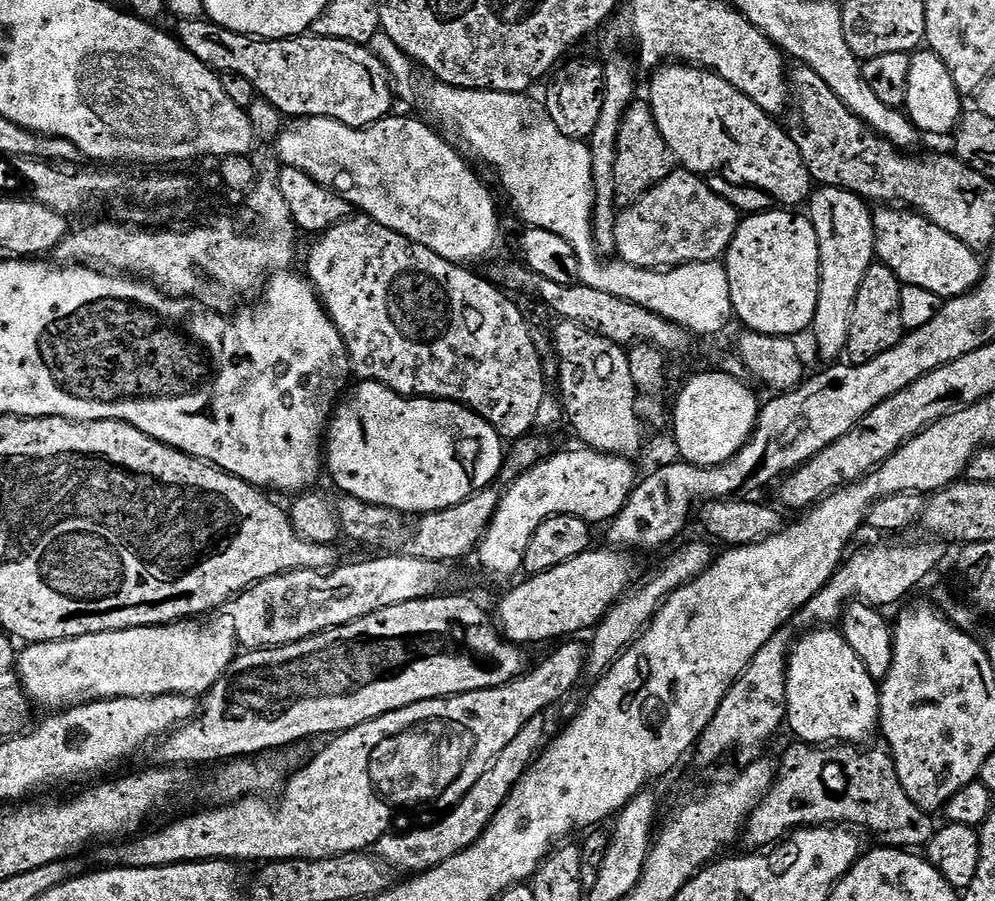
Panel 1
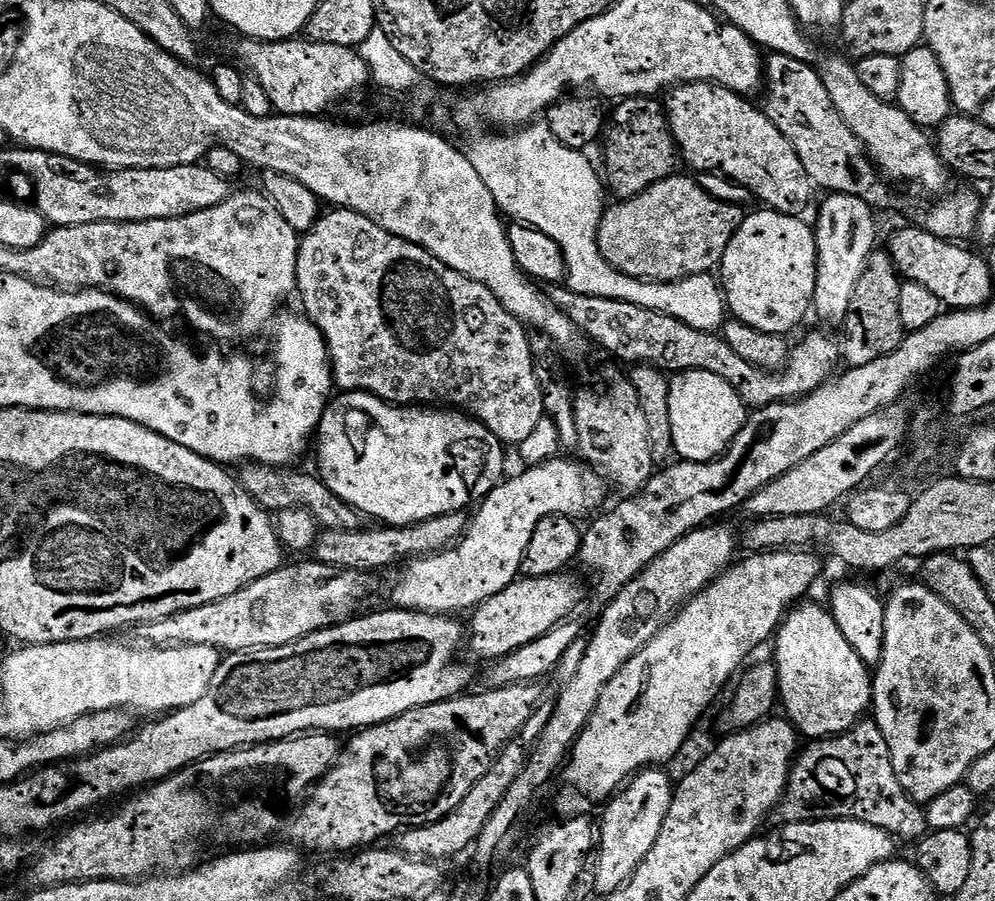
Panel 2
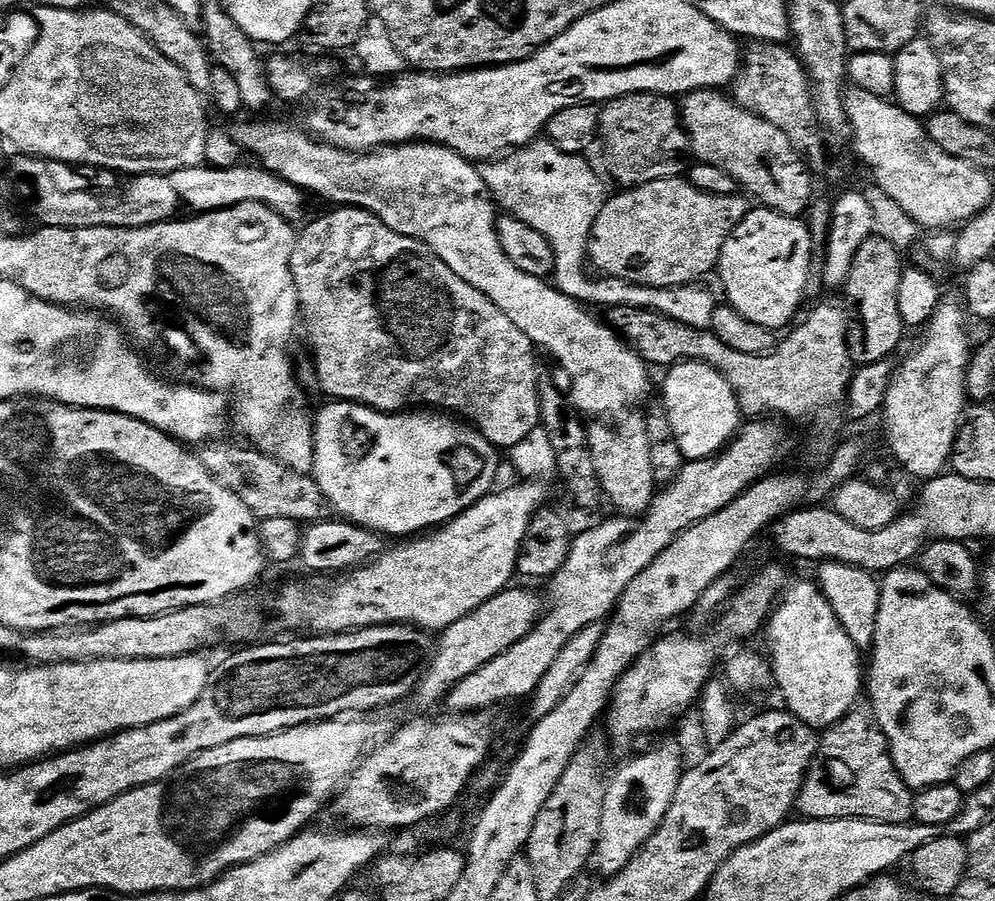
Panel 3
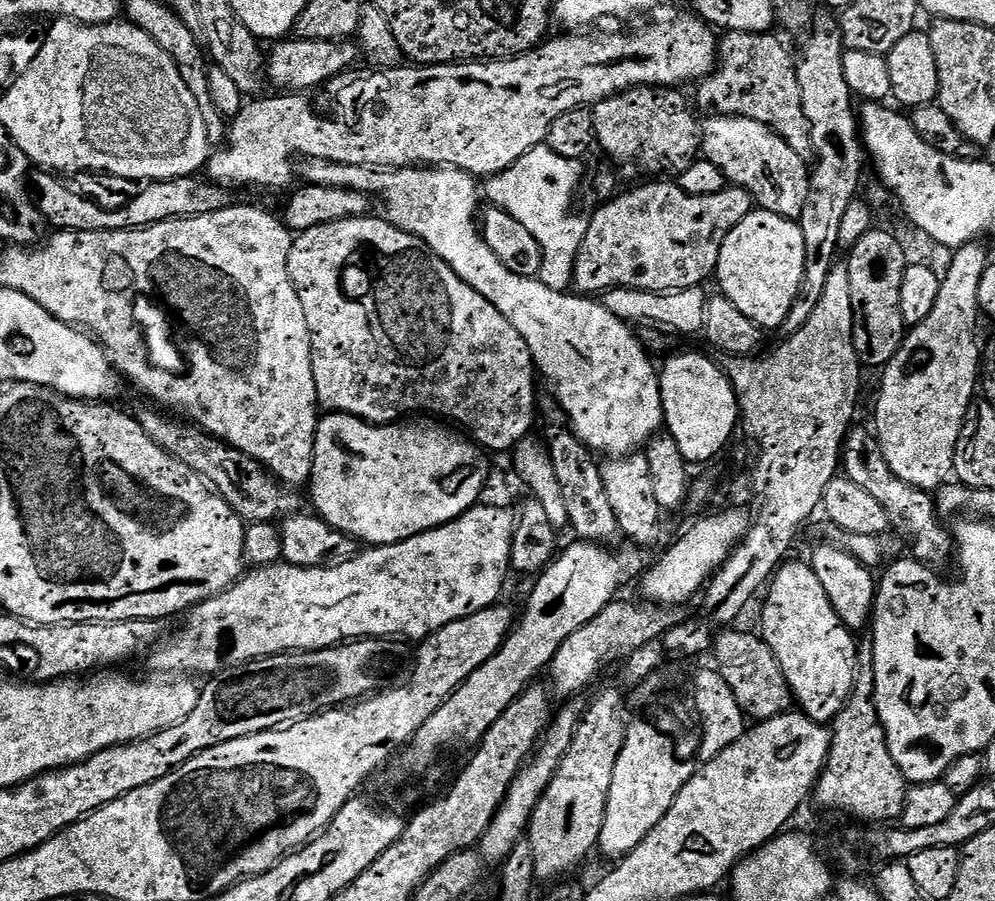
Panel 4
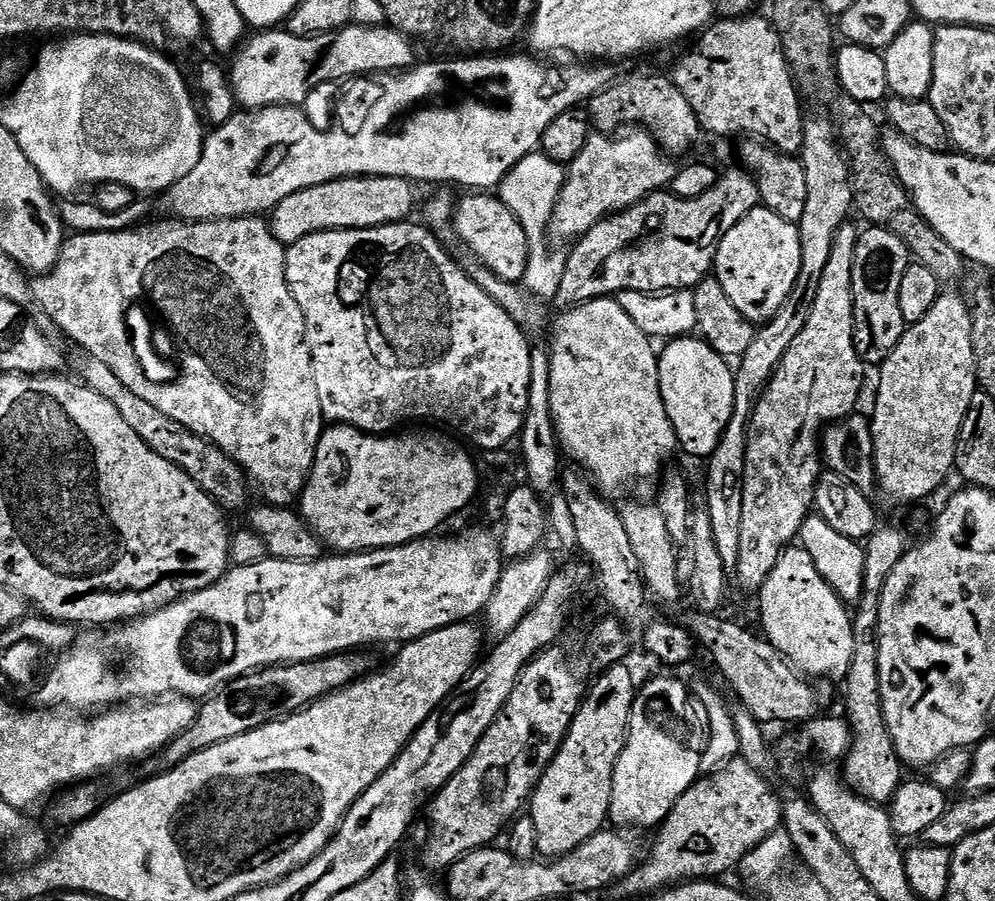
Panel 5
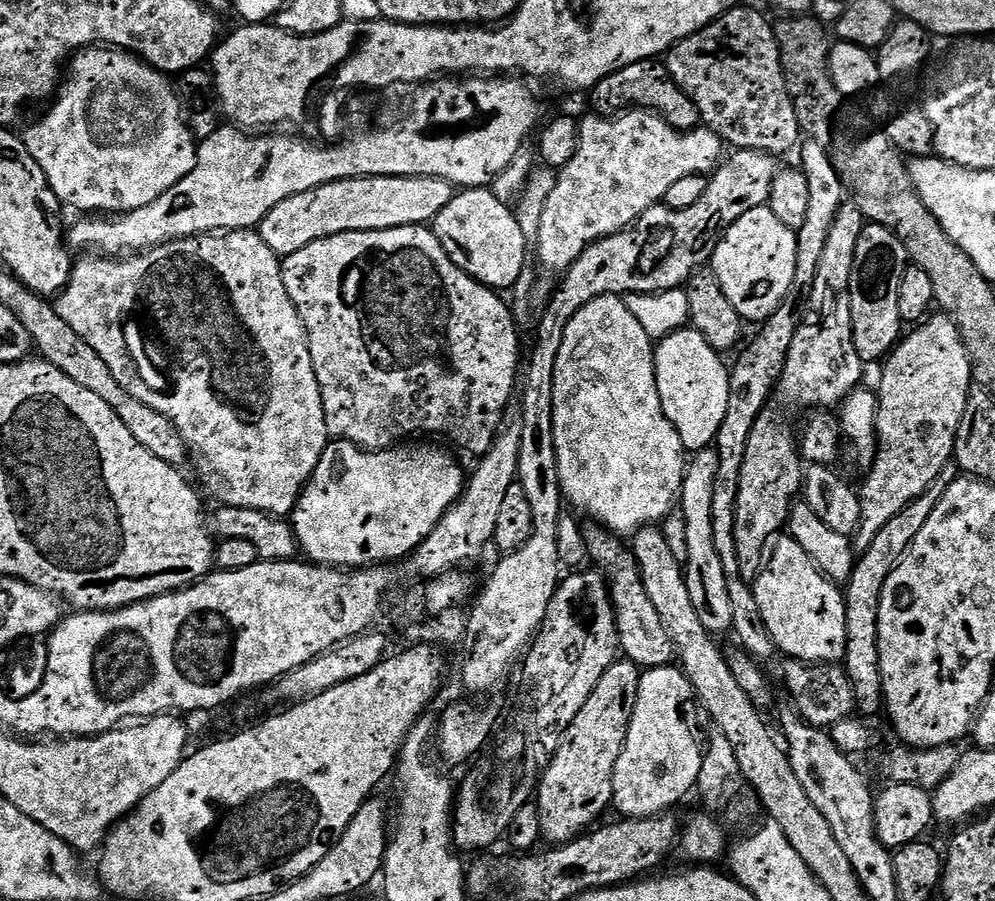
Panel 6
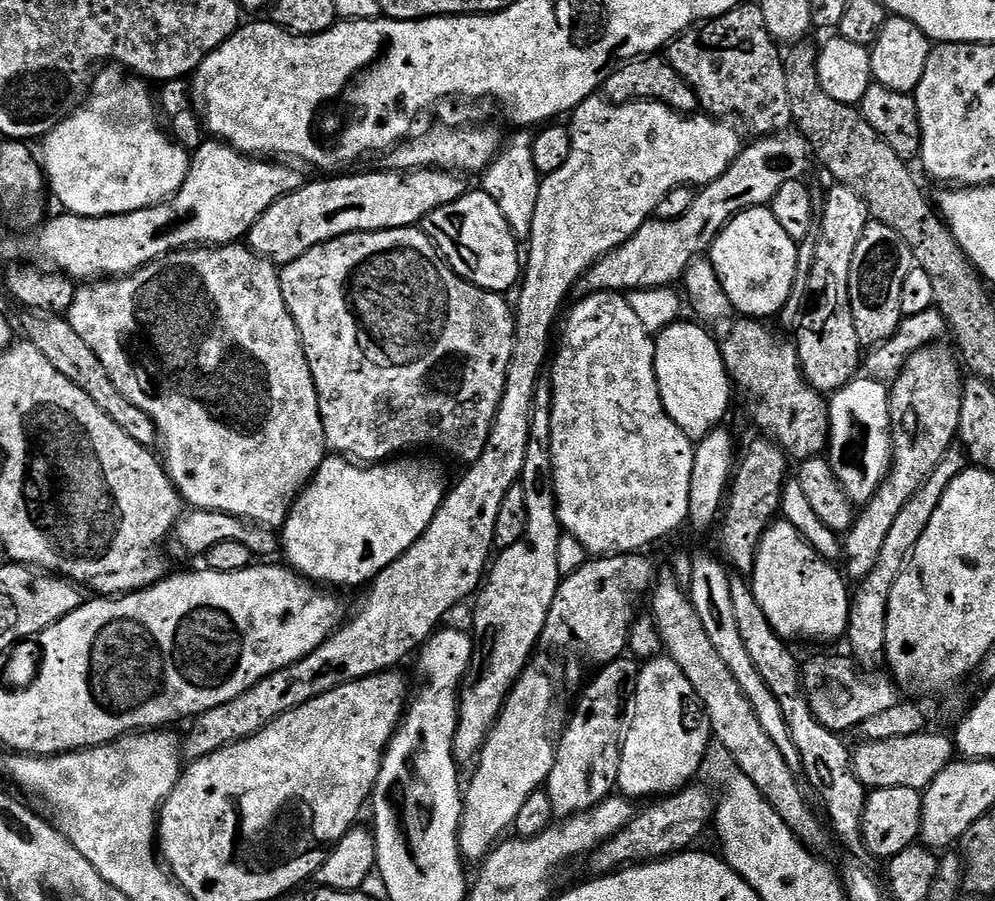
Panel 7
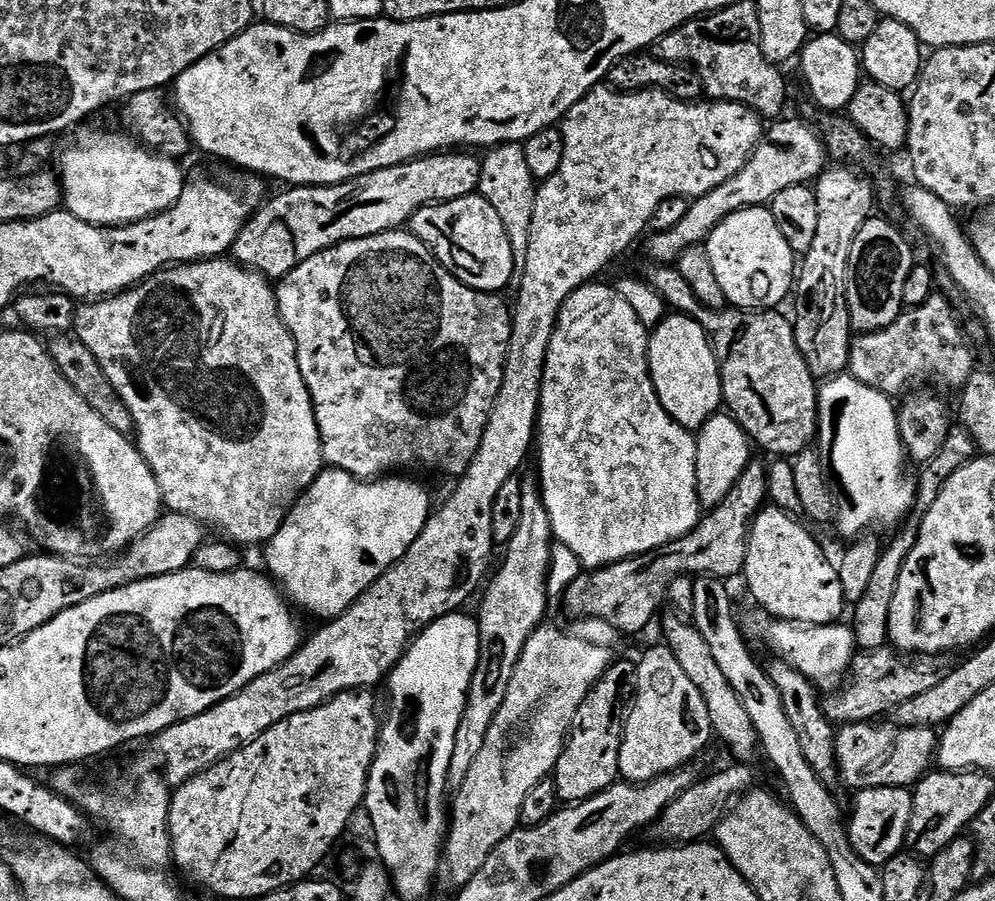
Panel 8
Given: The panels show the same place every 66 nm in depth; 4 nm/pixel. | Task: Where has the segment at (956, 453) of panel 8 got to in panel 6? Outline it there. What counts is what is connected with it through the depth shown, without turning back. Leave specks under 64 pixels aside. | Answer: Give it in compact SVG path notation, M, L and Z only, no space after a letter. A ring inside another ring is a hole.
M949 462L930 482L930 486L921 496L914 498L910 506L898 510L886 526L878 532L874 542L867 551L861 553L853 566L852 576L849 577L843 589L844 605L846 606L846 650L842 667L854 686L854 696L859 711L865 717L881 715L884 708L884 687L882 686L882 670L880 669L880 655L878 654L878 606L882 606L882 586L886 586L886 578L894 574L894 570L902 562L902 558L910 550L914 538L918 538L918 530L926 526L926 518L934 514L938 502L942 502L942 494L954 481L961 479L960 468L954 462Z

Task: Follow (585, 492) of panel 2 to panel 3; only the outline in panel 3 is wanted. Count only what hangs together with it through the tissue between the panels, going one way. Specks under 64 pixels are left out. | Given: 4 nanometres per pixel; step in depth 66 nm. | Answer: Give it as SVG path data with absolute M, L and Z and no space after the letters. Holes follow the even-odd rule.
M517 482L513 488L508 488L505 492L499 490L493 491L491 494L481 498L474 506L470 506L461 516L455 516L449 520L447 524L437 527L429 534L423 535L421 538L412 538L407 542L400 542L397 548L389 547L383 554L371 560L369 564L362 568L354 568L351 572L341 575L331 584L331 579L324 578L321 584L304 584L299 588L296 584L288 584L280 592L280 597L276 600L276 608L280 611L280 616L284 619L284 624L288 628L301 628L304 634L319 634L322 636L336 636L340 632L357 632L359 628L373 628L379 624L411 624L421 630L443 630L451 626L454 622L458 622L458 618L462 618L466 614L470 614L474 610L478 610L478 606L482 606L482 602L486 602L490 598L494 598L498 593L504 591L513 583L512 576L517 575L516 563L518 562L518 554L520 553L520 543L522 538L526 538L526 530L530 526L530 522L534 518L534 514L545 507L544 500L545 485L540 482Z

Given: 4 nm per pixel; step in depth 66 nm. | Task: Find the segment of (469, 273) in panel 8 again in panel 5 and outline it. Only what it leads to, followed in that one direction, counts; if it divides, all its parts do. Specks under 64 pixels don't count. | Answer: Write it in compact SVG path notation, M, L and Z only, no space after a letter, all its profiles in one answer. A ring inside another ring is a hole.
M468 194L464 201L454 208L454 229L456 236L480 259L483 267L495 276L513 282L523 281L528 265L528 239L526 230L514 218L511 210L496 194Z

